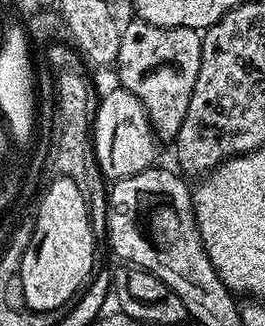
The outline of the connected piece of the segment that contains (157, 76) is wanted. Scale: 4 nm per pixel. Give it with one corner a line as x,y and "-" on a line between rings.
142,21
134,22
122,28
121,49
114,61
114,66
119,67
118,86
141,101
151,128
160,140
174,141
197,85
202,34
188,27
158,27

